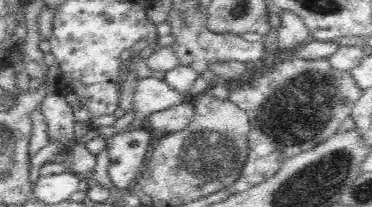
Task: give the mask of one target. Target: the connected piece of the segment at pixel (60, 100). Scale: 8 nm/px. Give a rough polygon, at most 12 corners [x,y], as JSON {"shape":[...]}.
{"shape":[[54,91],[40,110],[47,144],[33,158],[31,178],[46,164],[66,165],[90,179],[97,156],[75,137],[69,102]]}

